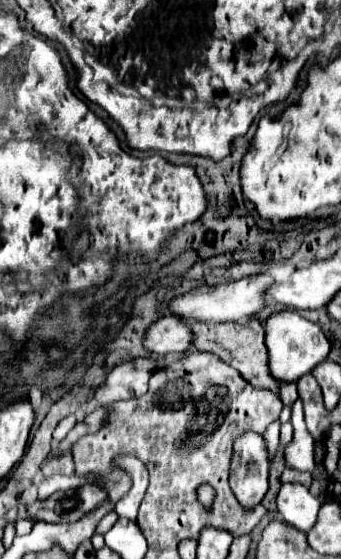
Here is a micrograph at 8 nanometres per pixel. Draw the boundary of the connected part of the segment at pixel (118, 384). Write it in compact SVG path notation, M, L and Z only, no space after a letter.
M134 358L118 364L106 378L106 382L102 382L96 390L98 404L106 406L118 400L142 396L144 392L148 392L148 380L152 378L152 372L156 372L156 368L156 362L152 362L150 358Z

